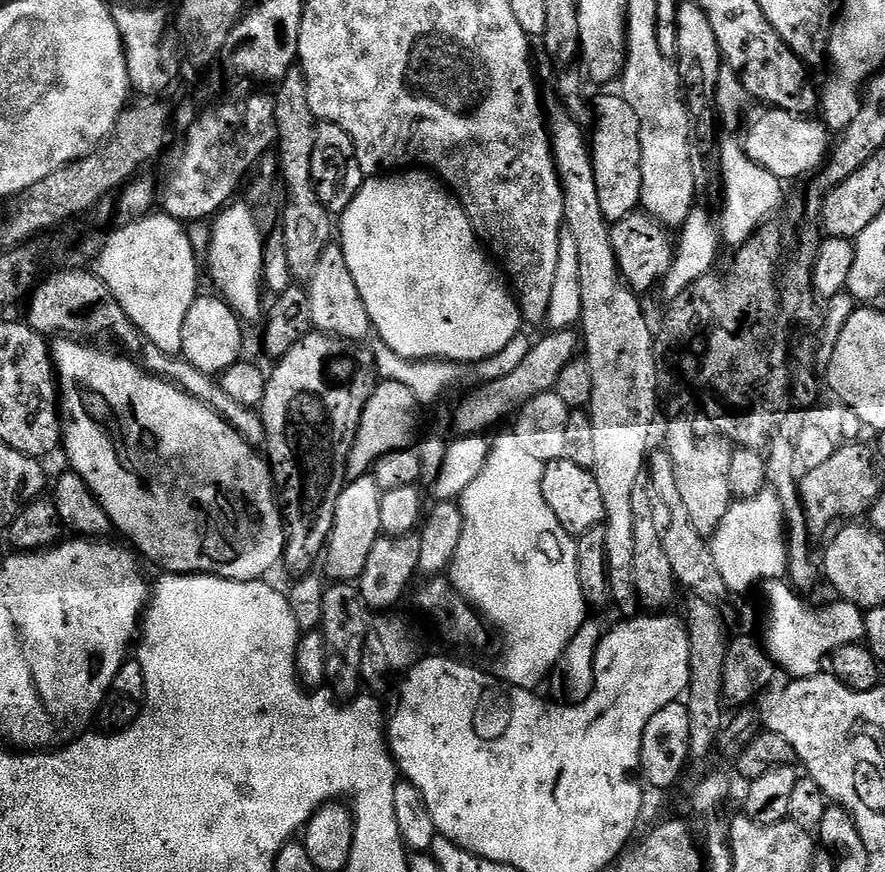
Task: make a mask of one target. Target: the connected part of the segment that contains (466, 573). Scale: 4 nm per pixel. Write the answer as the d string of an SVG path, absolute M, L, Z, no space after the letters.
M514 434L500 436L494 440L490 454L486 458L486 466L482 466L482 474L466 486L466 490L459 498L458 505L462 516L462 538L459 539L457 553L454 554L453 562L450 567L450 579L452 585L456 587L457 592L480 613L481 617L493 629L504 635L504 653L500 656L499 679L506 684L513 684L516 688L527 688L529 690L539 689L539 684L549 679L550 673L557 667L559 660L562 658L564 647L574 638L579 628L586 621L586 601L582 594L582 586L578 586L578 562L576 561L576 540L568 536L558 526L558 518L554 518L554 510L546 506L546 498L542 494L542 474L544 473L544 464L538 458L534 458L526 451Z

